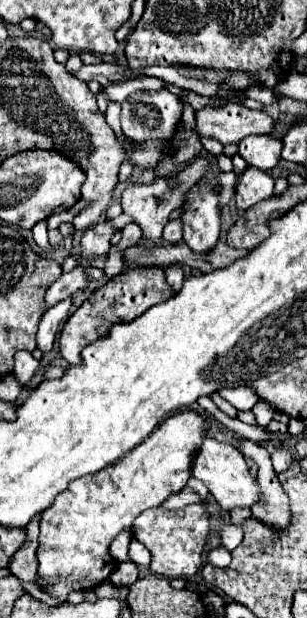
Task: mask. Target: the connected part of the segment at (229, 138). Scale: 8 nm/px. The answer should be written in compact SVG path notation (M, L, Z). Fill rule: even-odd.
M241 103L225 107L205 107L197 113L197 131L201 137L215 137L223 145L239 143L247 135L273 133L273 117L265 111L251 111Z

